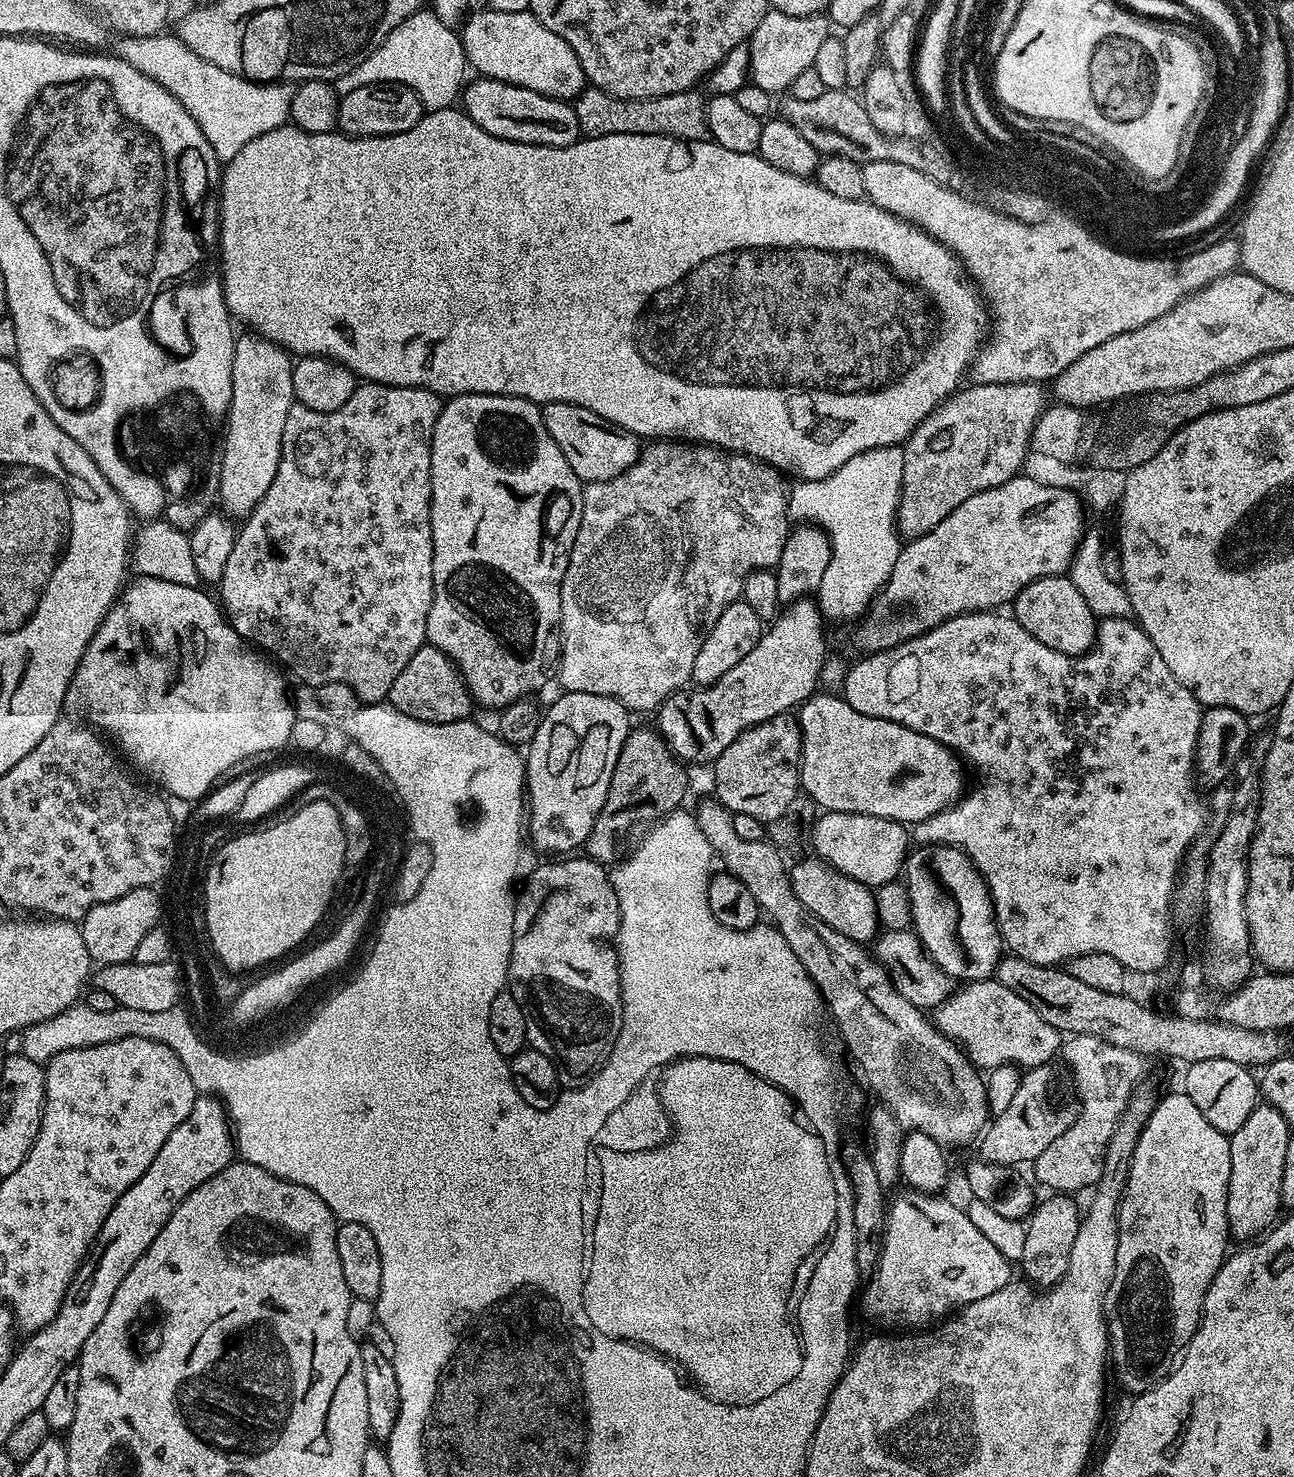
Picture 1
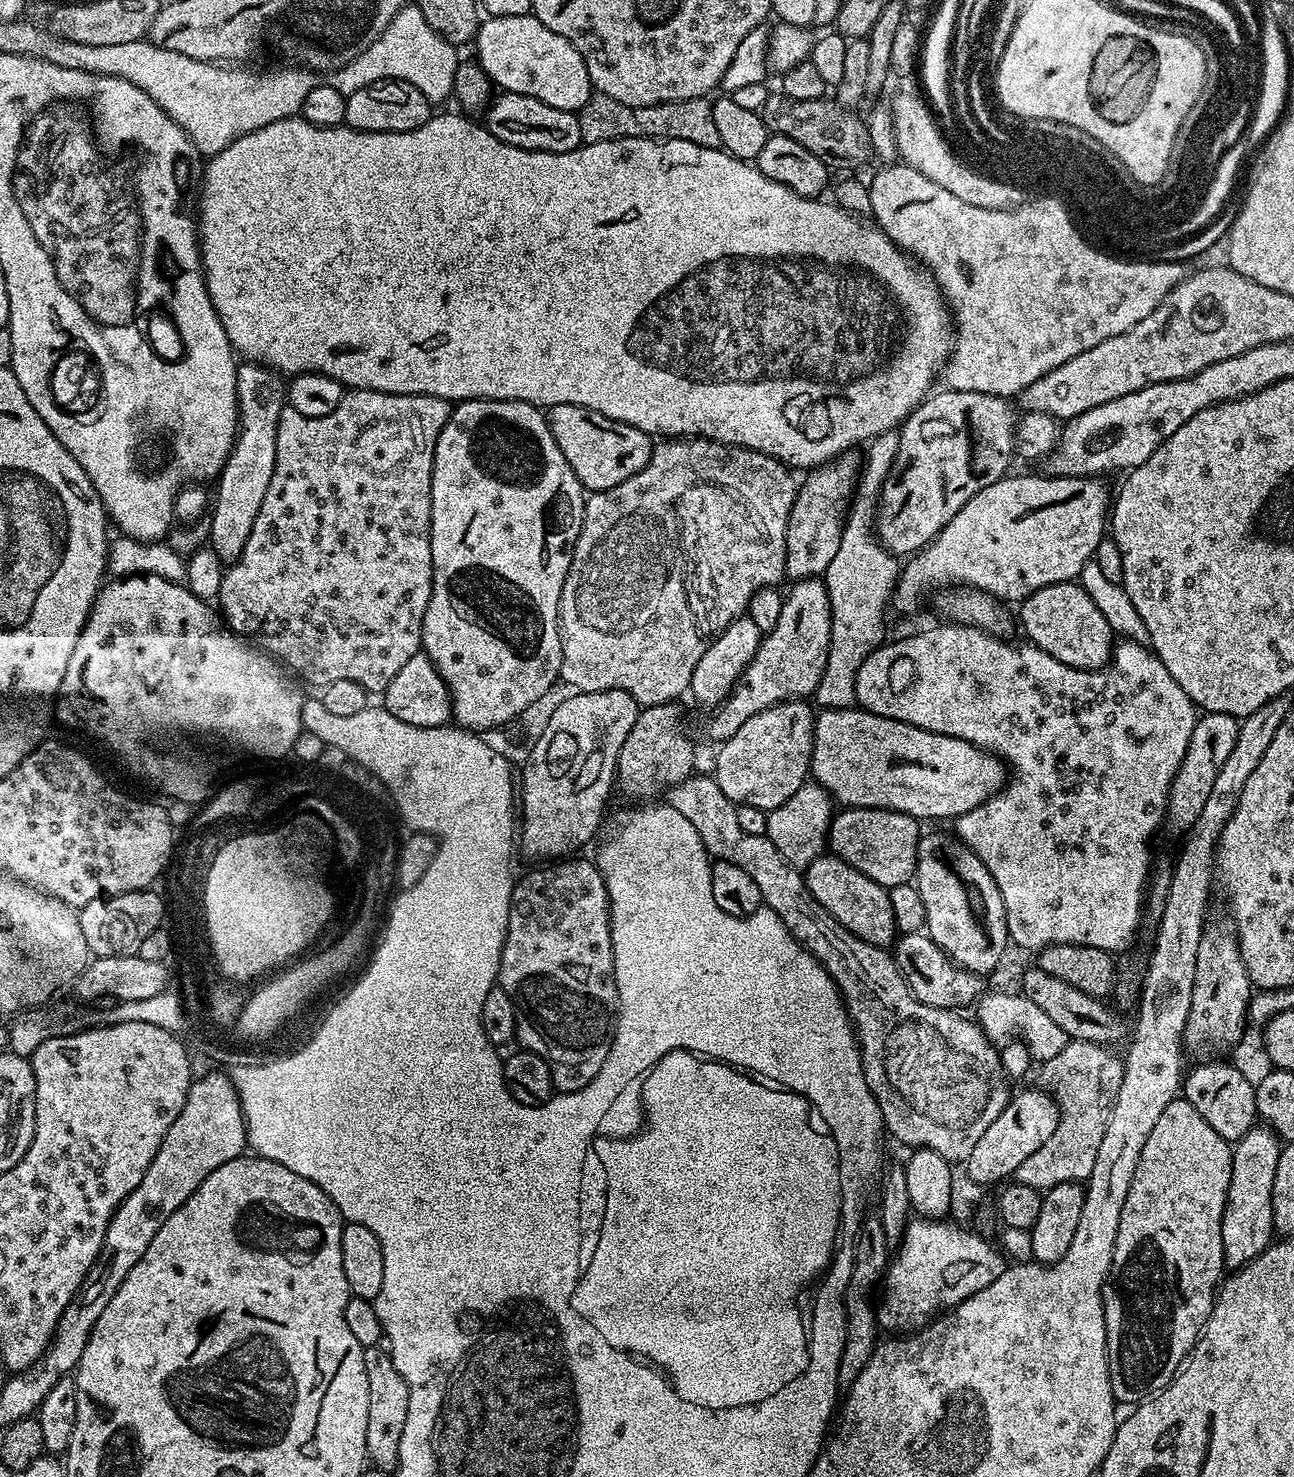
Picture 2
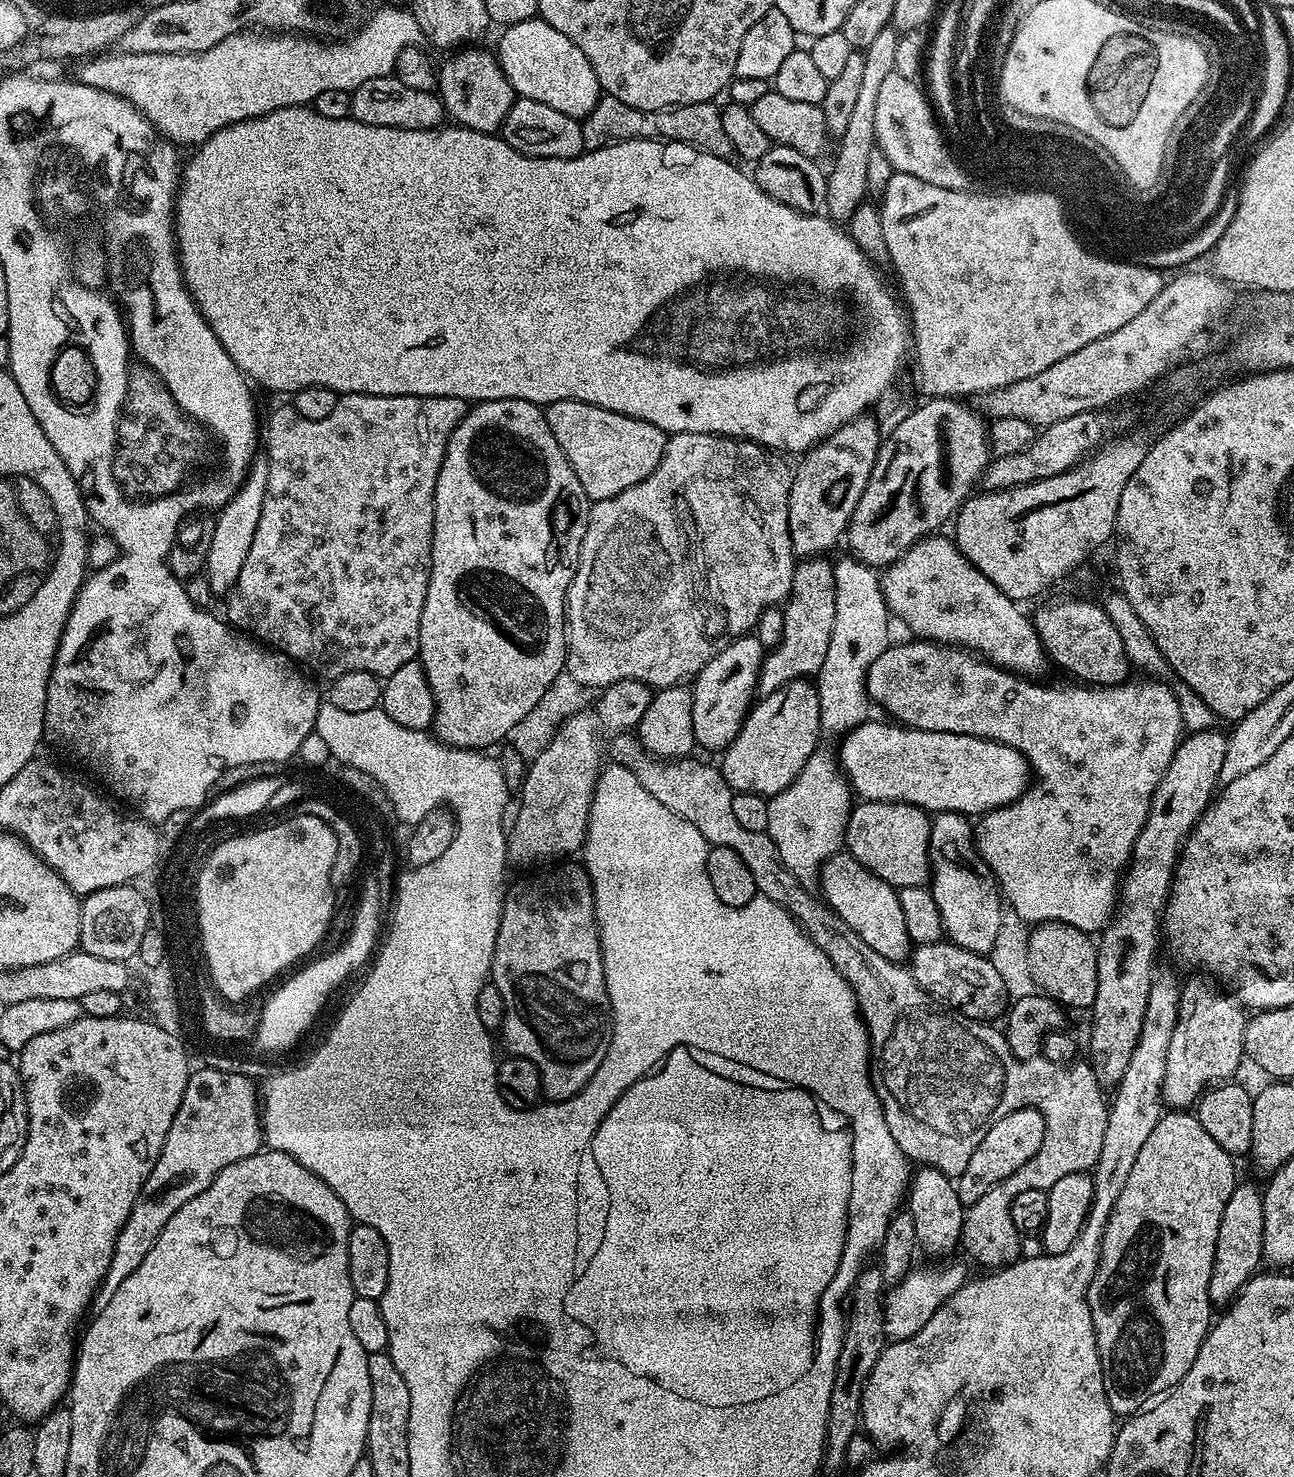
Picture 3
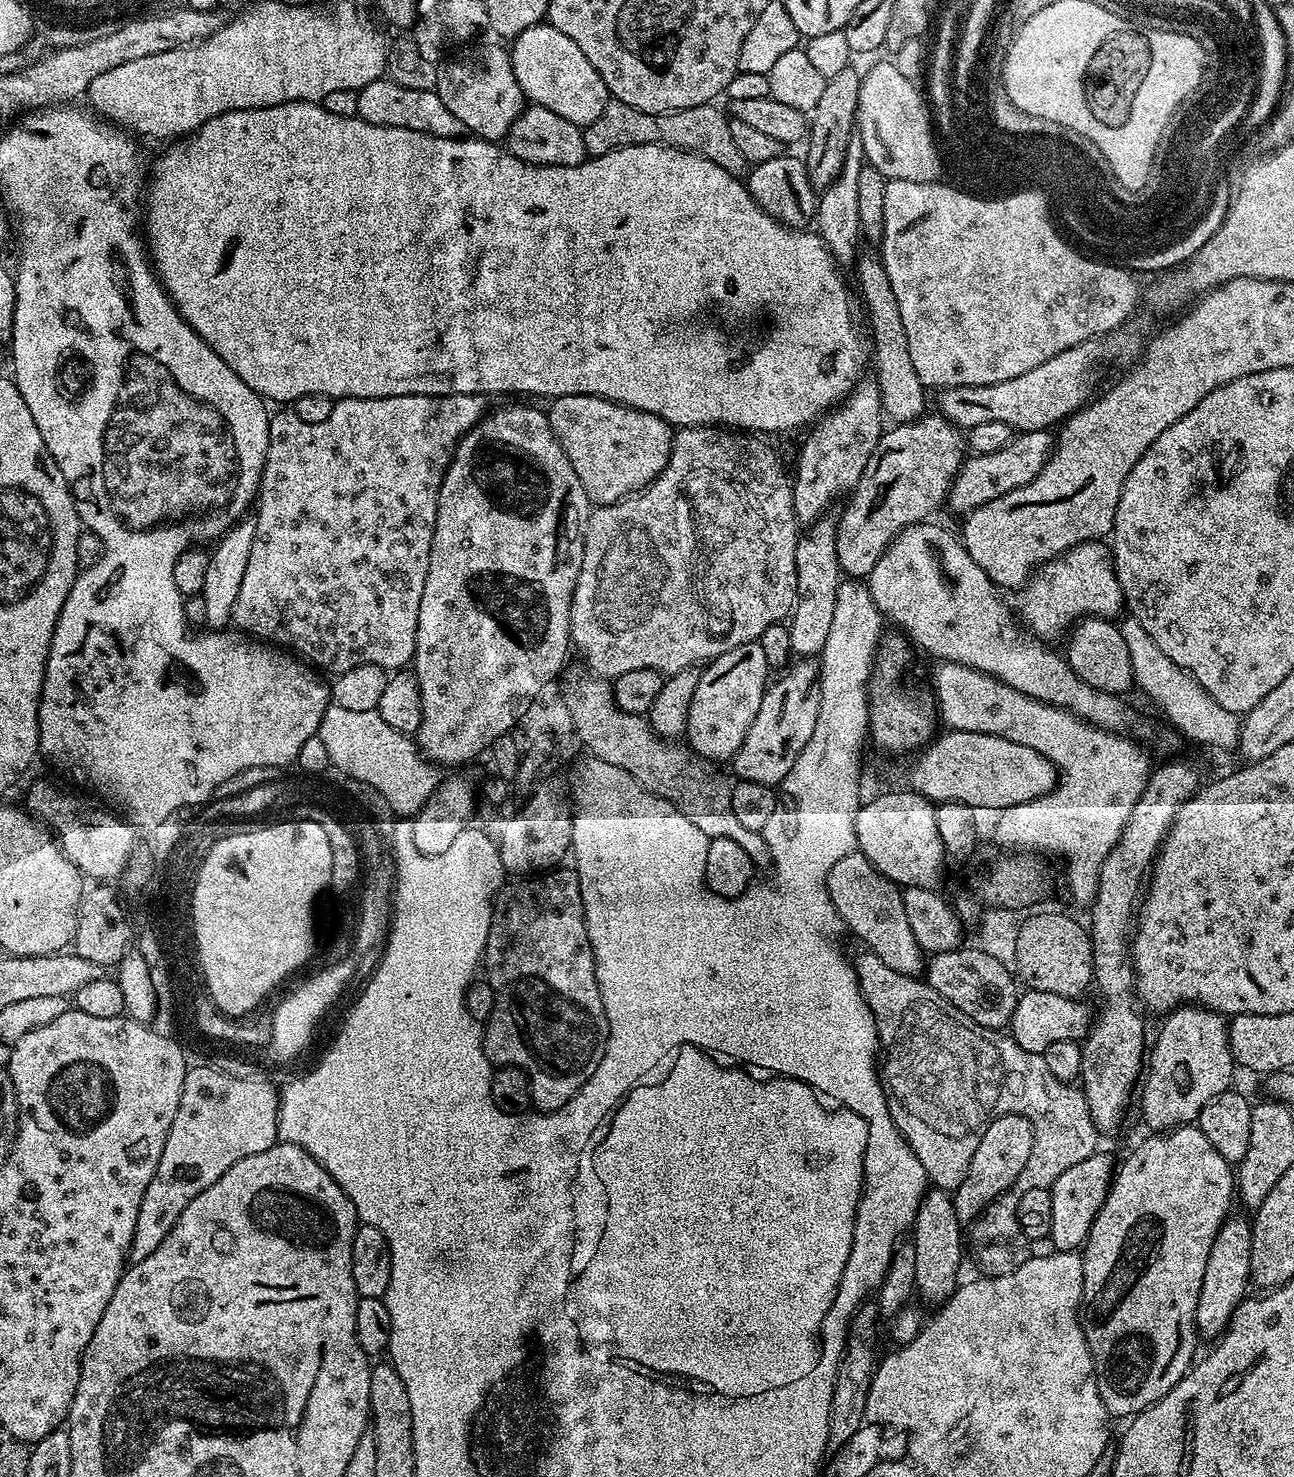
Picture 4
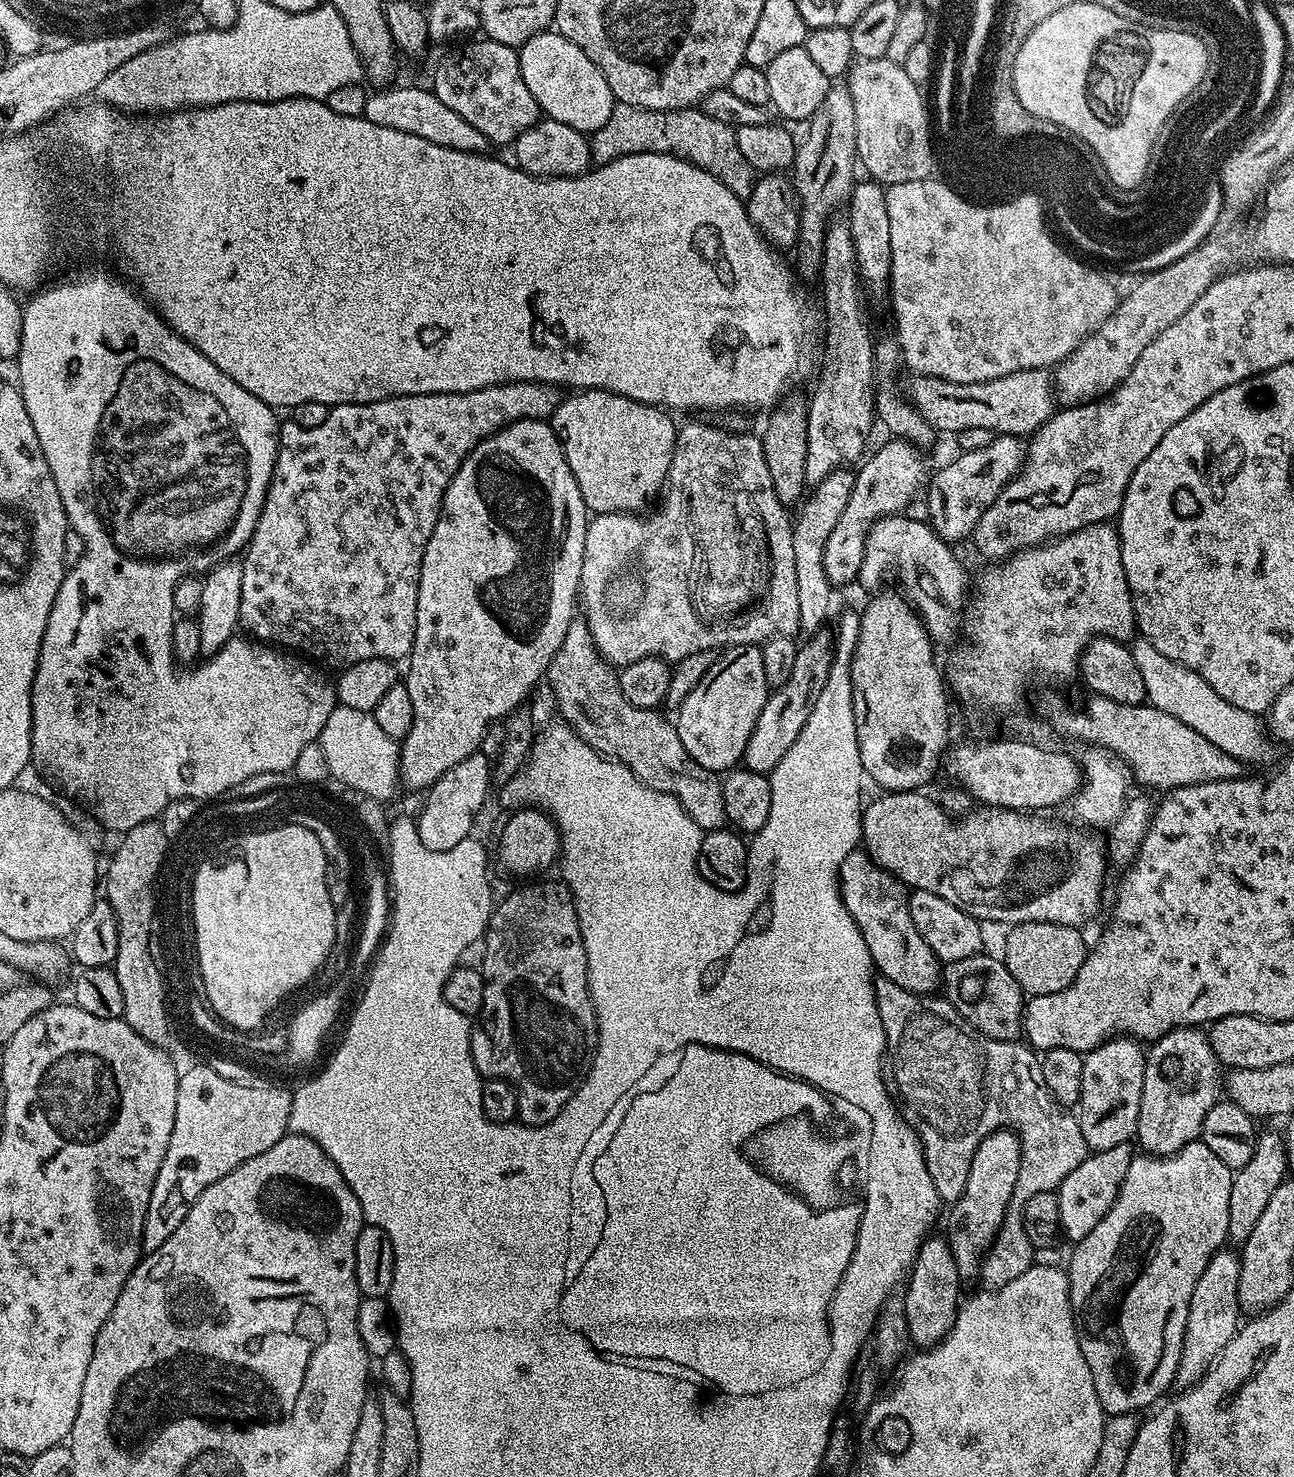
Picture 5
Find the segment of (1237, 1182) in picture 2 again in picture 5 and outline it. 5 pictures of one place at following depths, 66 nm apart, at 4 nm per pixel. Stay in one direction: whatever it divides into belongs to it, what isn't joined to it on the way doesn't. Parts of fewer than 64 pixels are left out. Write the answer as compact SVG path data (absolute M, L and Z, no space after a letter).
M1225 1246L1212 1255L1210 1262L1206 1262L1206 1270L1202 1270L1202 1278L1198 1278L1198 1286L1194 1286L1194 1294L1190 1294L1186 1338L1182 1342L1182 1358L1178 1362L1174 1383L1177 1389L1187 1390L1205 1376L1242 1323L1242 1309L1238 1302L1240 1257L1231 1250Z

